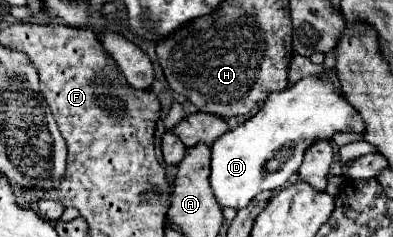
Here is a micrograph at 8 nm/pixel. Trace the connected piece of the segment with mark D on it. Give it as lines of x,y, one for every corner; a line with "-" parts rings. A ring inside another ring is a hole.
306,77
290,89
270,95
254,117
214,141
210,175
212,193
220,207
242,209
258,193
282,187
290,175
298,171
304,151
316,139
332,139
336,131
364,133
364,129
358,111
336,93
332,83
-
268,161
274,161
274,171
268,171

